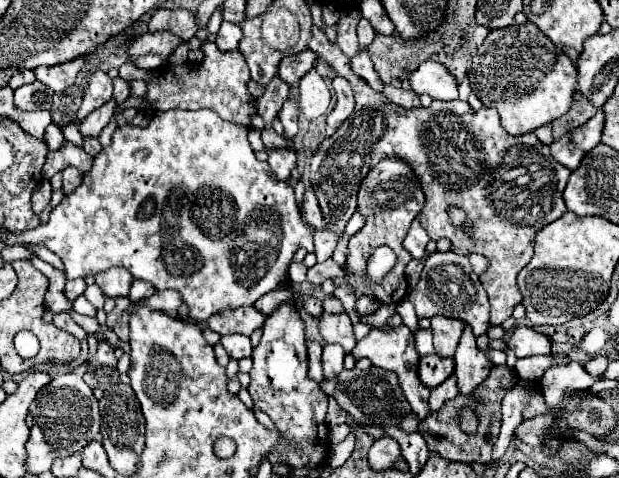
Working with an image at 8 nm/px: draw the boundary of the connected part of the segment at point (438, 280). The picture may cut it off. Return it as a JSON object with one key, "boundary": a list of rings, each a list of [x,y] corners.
{"boundary":[[[434,252],[432,256],[428,256],[420,274],[420,282],[410,290],[408,300],[414,304],[418,318],[432,318],[436,314],[442,314],[446,318],[458,318],[470,324],[476,336],[486,334],[490,326],[488,294],[482,288],[478,276],[472,272],[468,258],[456,252]]]}

